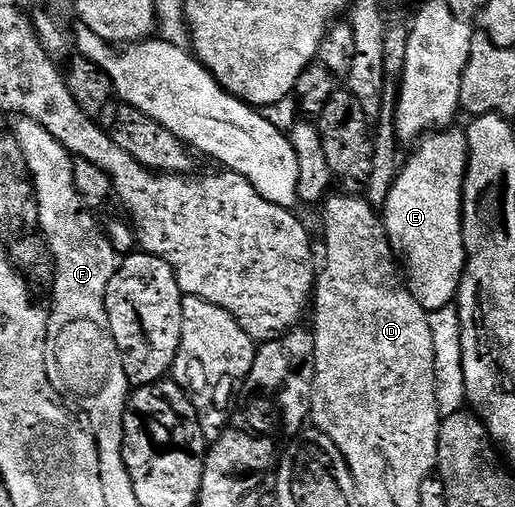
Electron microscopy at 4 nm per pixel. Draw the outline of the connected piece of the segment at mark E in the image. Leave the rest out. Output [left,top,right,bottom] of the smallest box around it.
[382,128,468,311]

